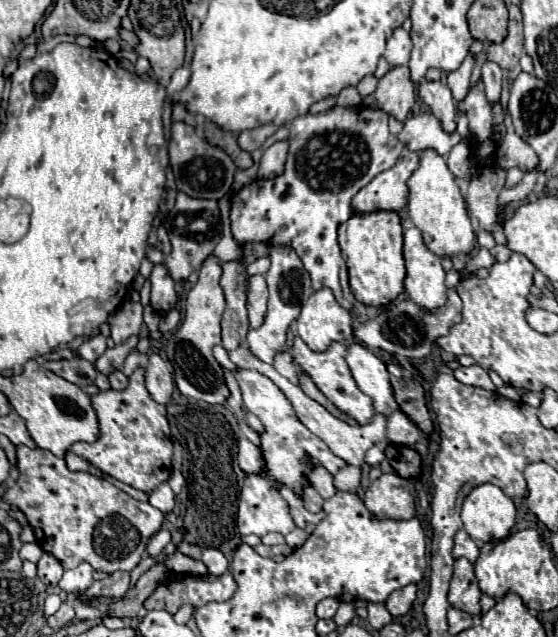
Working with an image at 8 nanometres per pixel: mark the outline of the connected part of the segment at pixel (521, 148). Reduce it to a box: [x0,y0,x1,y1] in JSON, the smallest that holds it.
[496,70,538,172]

